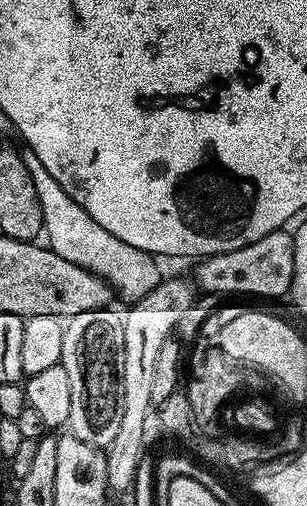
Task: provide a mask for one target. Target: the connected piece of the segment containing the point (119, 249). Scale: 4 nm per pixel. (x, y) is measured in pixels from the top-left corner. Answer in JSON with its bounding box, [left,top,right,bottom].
[22,148,161,303]

